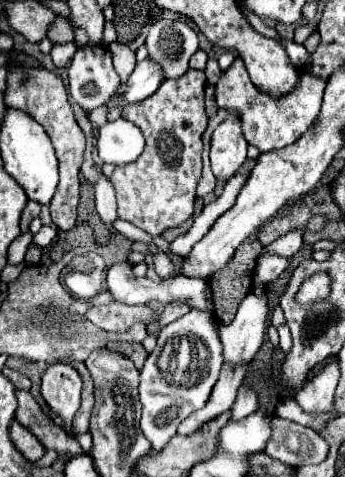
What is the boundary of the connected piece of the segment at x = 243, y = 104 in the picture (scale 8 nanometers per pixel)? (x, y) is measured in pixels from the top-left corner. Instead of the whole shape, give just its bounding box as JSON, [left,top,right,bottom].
[197,57,325,197]

